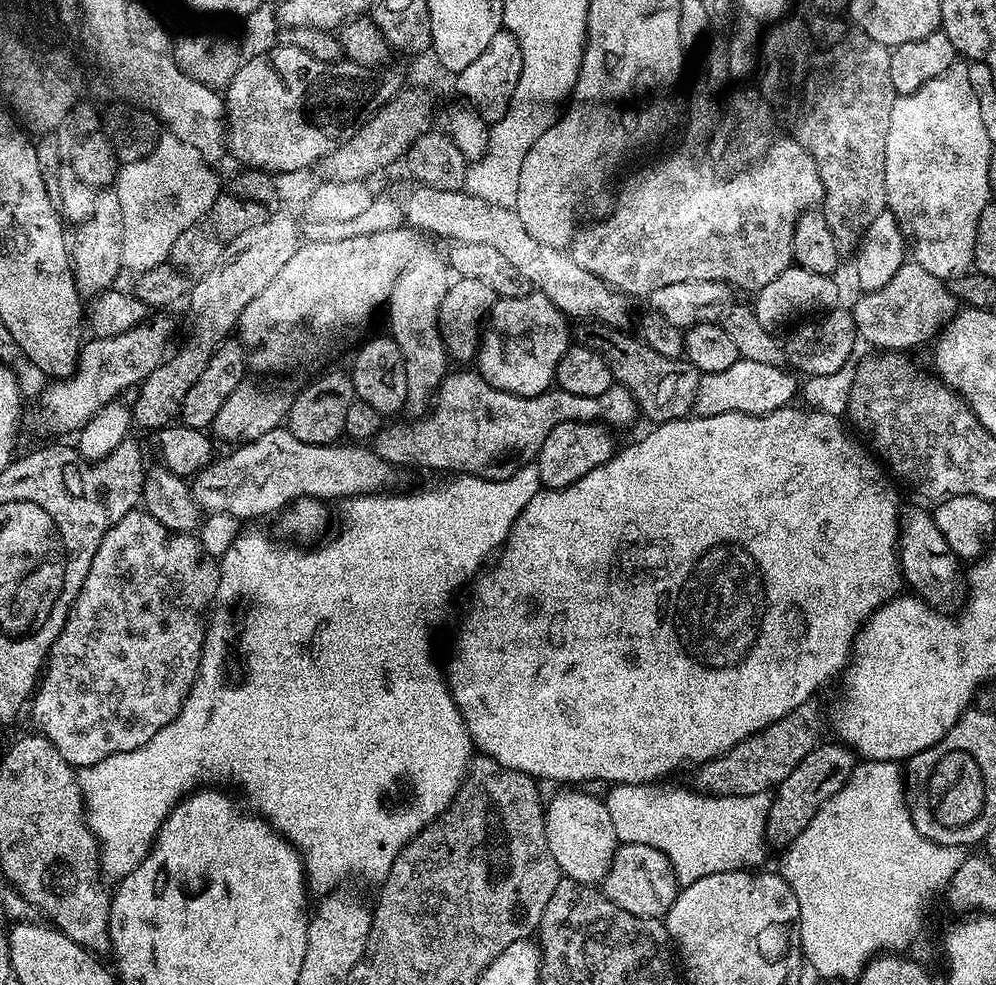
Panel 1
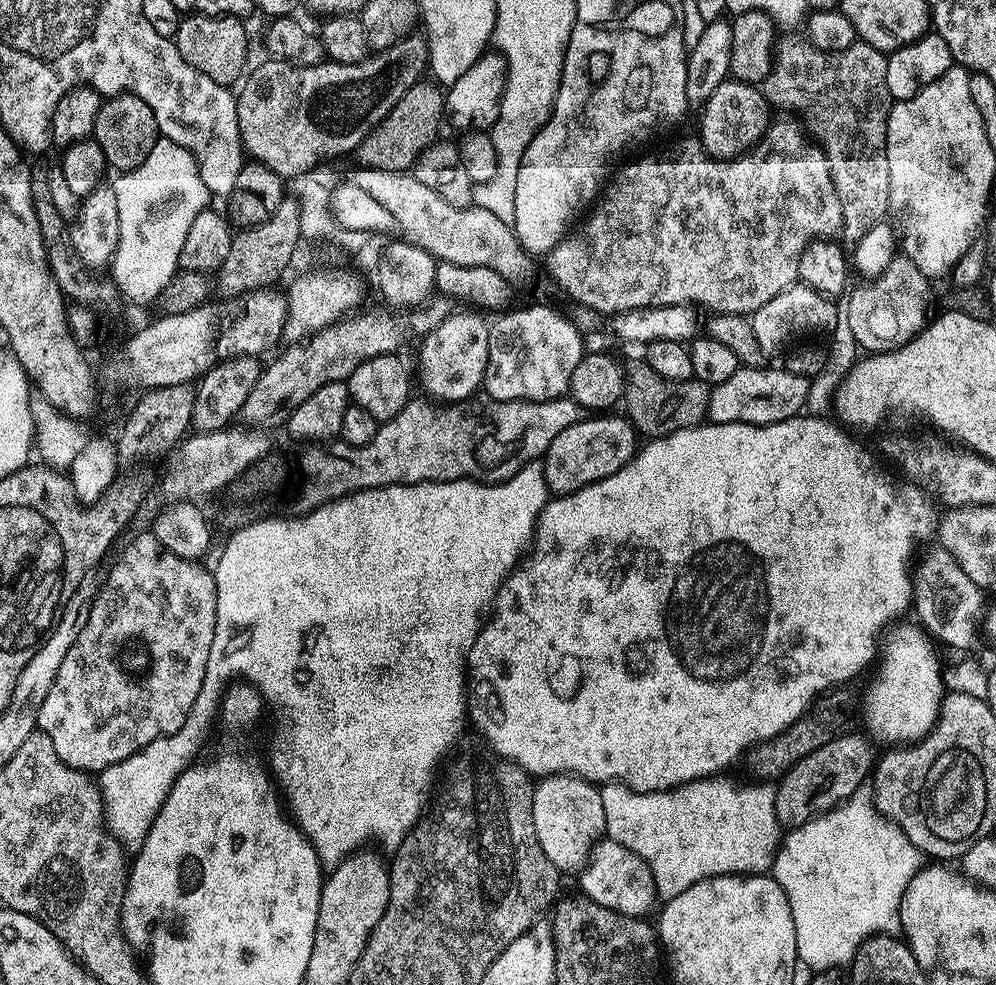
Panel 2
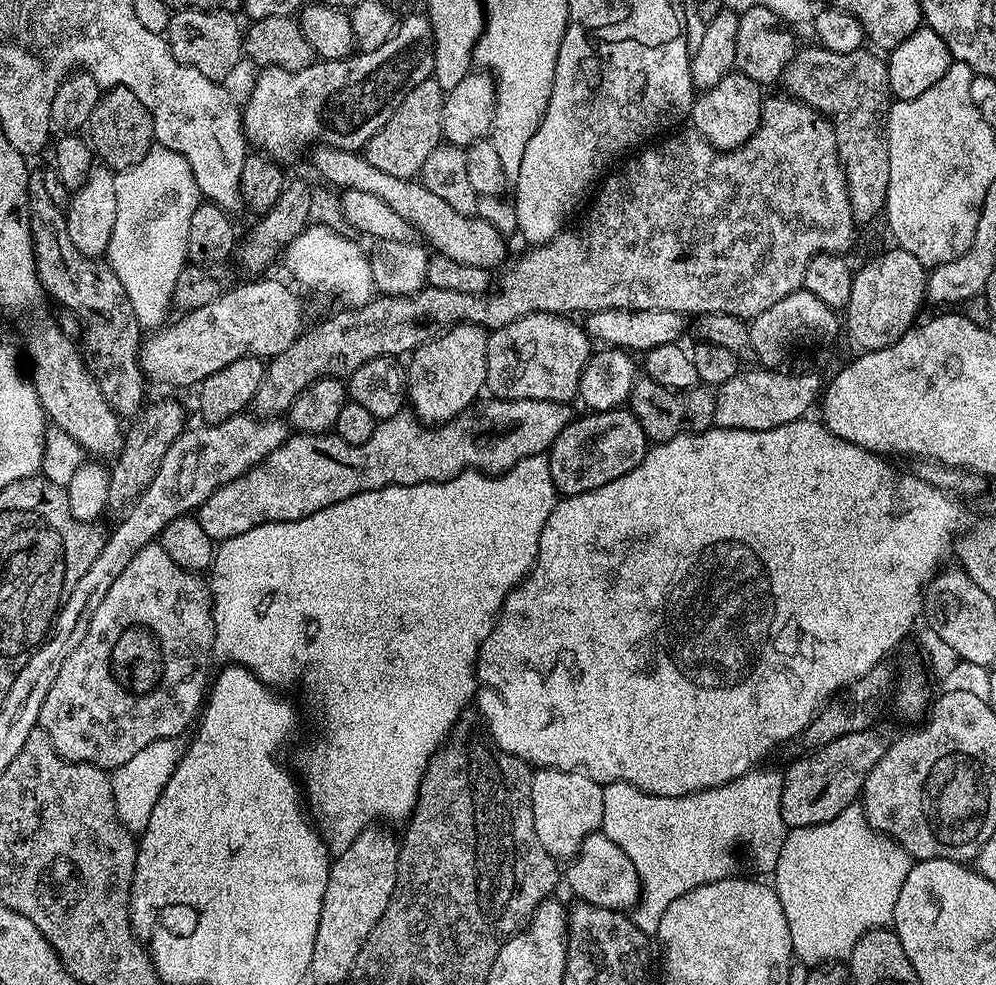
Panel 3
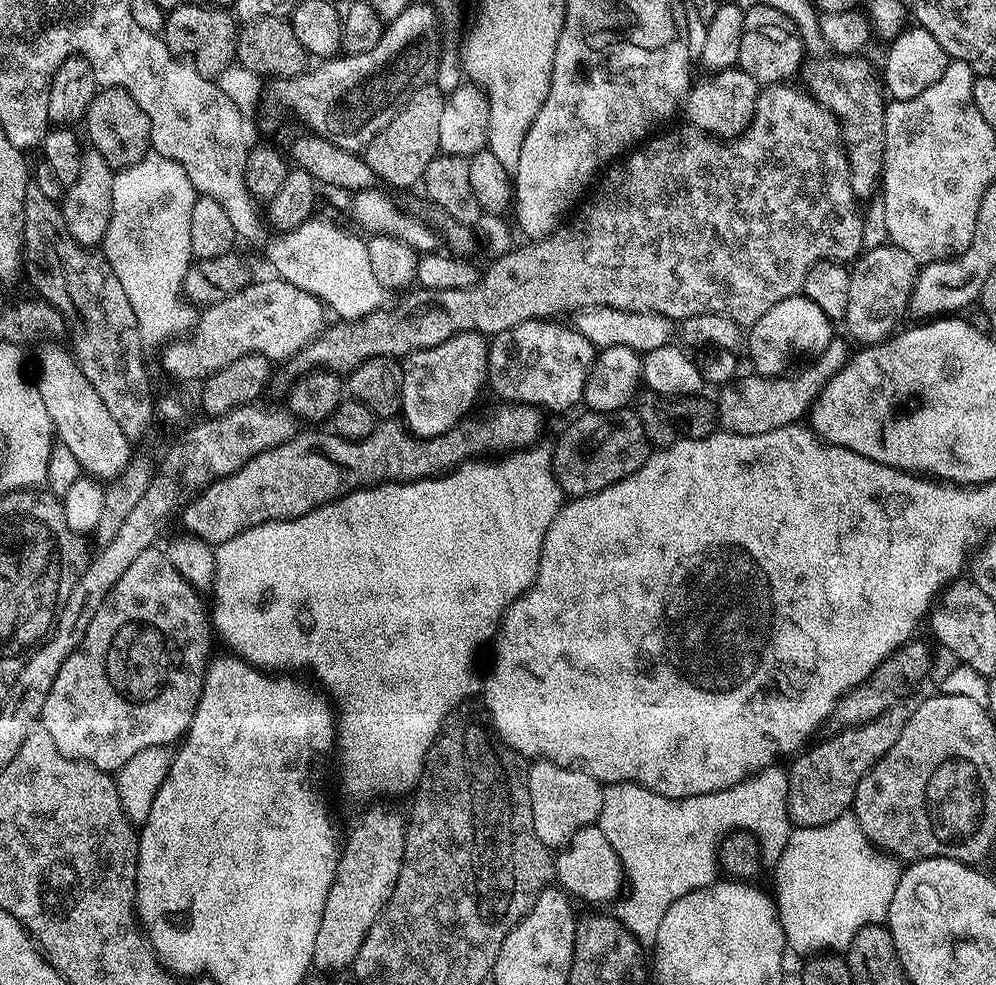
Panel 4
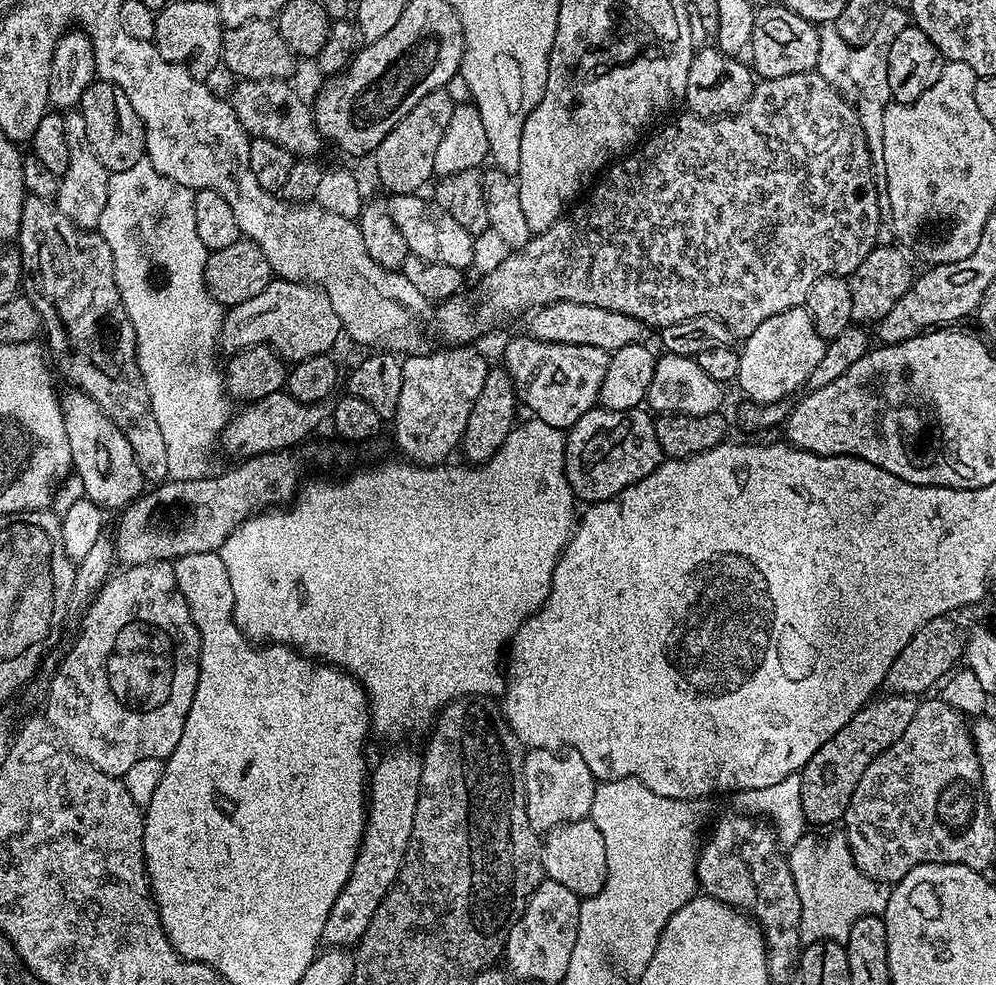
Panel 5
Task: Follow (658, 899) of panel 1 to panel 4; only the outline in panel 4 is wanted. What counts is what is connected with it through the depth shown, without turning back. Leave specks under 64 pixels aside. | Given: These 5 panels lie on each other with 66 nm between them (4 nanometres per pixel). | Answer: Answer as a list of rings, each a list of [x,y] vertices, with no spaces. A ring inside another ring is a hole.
[[[598,826],[579,828],[572,839],[555,853],[554,876],[559,887],[563,888],[569,897],[577,901],[585,900],[588,904],[604,904],[612,899],[615,901],[621,895],[622,885],[626,880],[618,854],[608,845],[606,834],[602,834]]]

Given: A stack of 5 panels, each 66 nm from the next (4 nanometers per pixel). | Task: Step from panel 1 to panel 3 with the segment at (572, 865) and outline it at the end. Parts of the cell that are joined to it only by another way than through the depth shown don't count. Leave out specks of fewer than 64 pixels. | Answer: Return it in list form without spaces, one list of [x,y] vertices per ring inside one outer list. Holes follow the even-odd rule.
[[[542,768],[532,773],[532,809],[534,830],[551,856],[564,862],[580,851],[582,842],[604,823],[604,790],[582,772],[562,772],[559,768]]]

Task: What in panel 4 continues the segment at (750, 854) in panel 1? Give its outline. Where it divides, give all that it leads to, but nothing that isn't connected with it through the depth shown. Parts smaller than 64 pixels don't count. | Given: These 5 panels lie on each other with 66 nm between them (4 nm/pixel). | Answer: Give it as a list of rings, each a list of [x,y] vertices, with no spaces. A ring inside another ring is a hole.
[[[780,766],[765,768],[721,792],[702,794],[694,798],[666,798],[654,794],[640,784],[610,784],[604,788],[602,810],[598,827],[606,834],[606,842],[618,854],[620,866],[624,870],[627,887],[632,889],[615,905],[615,919],[641,941],[651,941],[658,926],[662,926],[662,917],[666,910],[678,898],[690,894],[699,888],[706,888],[718,876],[718,849],[725,836],[743,830],[756,837],[765,861],[776,865],[790,842],[793,822],[788,813],[788,773]]]

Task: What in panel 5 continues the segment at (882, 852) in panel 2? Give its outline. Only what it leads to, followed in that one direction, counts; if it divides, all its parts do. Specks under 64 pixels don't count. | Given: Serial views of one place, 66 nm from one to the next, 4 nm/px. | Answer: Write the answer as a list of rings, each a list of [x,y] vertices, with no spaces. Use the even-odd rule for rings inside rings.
[[[806,834],[787,853],[790,874],[800,899],[801,941],[847,941],[850,926],[858,918],[883,913],[888,904],[889,889],[870,879],[852,860],[852,849],[843,834],[815,840]]]

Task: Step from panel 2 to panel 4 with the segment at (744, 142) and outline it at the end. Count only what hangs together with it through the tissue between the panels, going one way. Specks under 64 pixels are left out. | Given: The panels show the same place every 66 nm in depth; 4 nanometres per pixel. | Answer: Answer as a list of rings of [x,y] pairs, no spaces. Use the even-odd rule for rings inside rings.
[[[737,66],[713,71],[689,87],[688,96],[682,105],[682,116],[685,116],[691,127],[721,138],[739,136],[752,124],[756,99],[760,96],[761,85],[757,84],[750,74]]]

